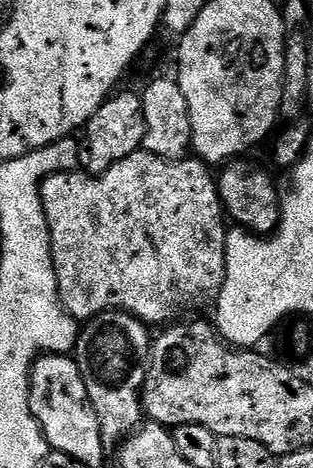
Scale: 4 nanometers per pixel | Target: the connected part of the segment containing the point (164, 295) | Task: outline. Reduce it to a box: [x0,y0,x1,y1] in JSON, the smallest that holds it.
[40,151,228,326]

